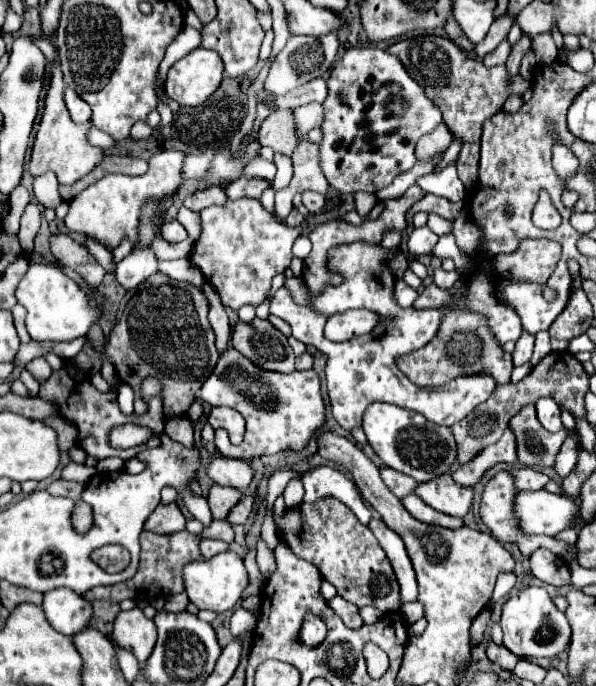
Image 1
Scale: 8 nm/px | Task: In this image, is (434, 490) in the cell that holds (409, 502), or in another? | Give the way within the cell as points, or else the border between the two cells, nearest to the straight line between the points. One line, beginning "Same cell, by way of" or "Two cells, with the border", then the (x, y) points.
Two cells, with the border (414, 493), (416, 493), (420, 500), (434, 508), (434, 510), (438, 510), (438, 512), (448, 516), (463, 518)

